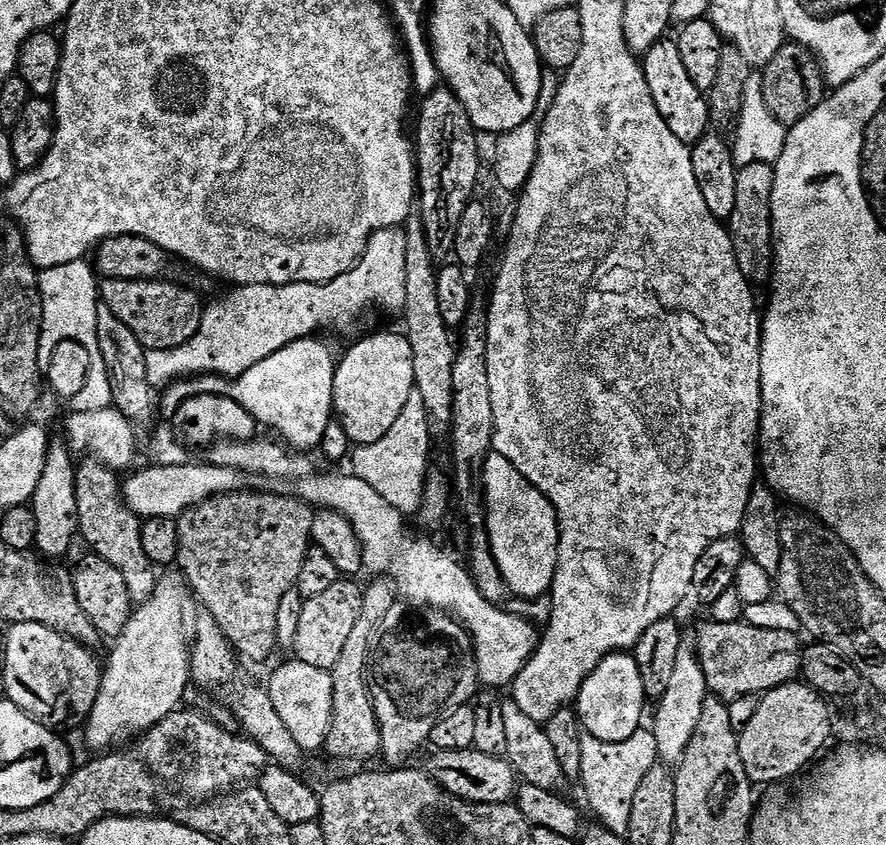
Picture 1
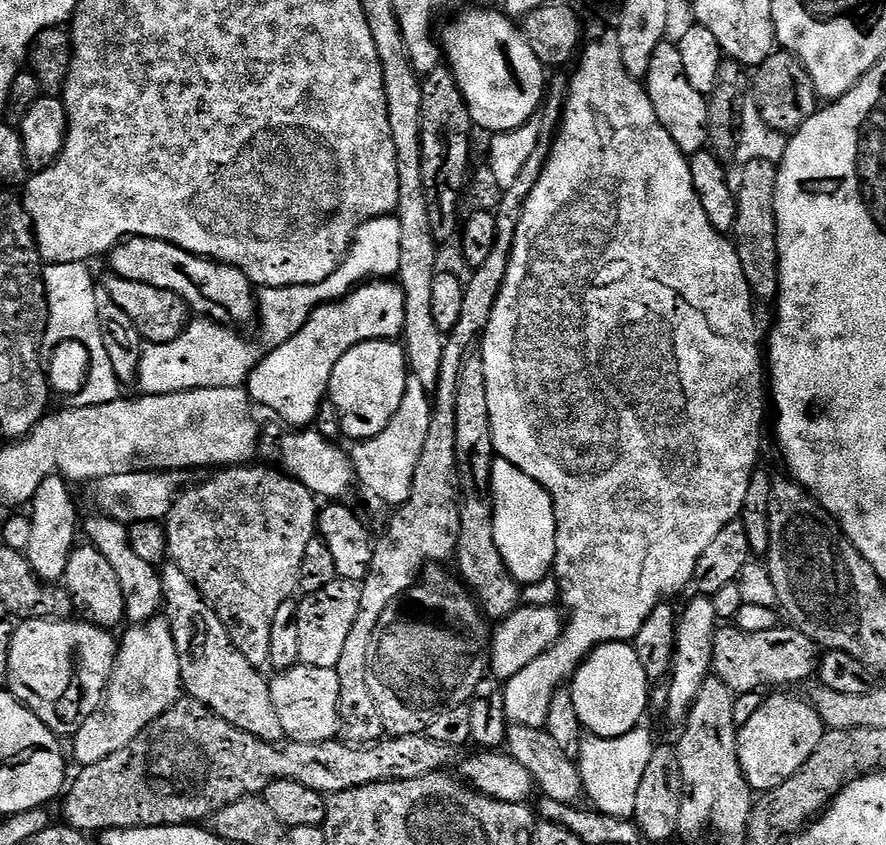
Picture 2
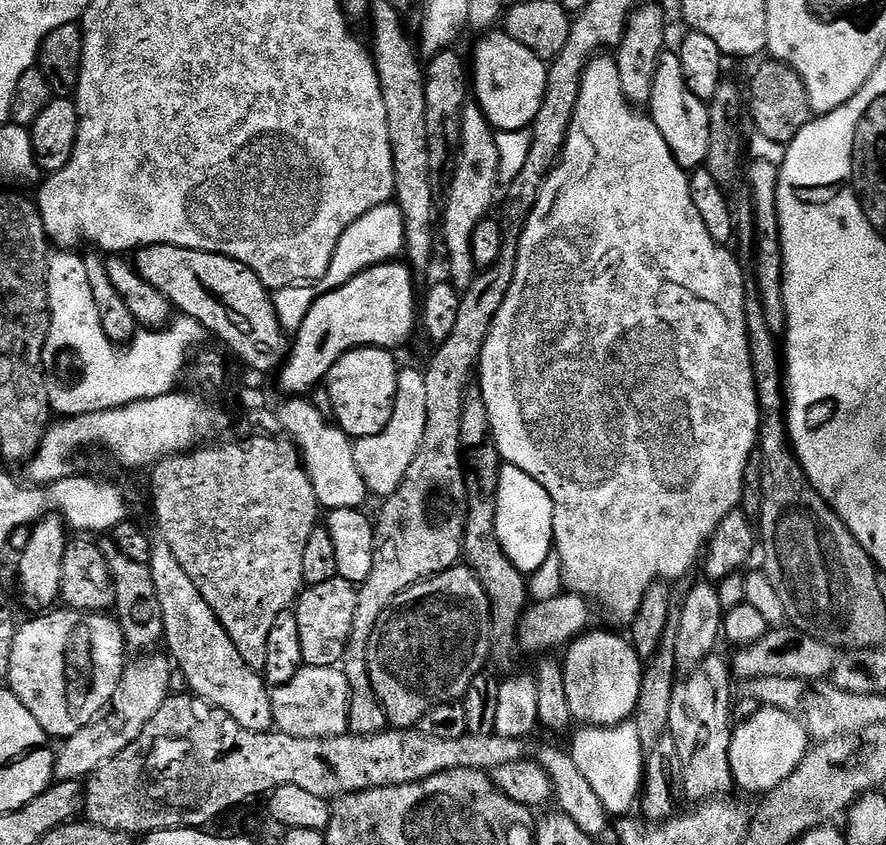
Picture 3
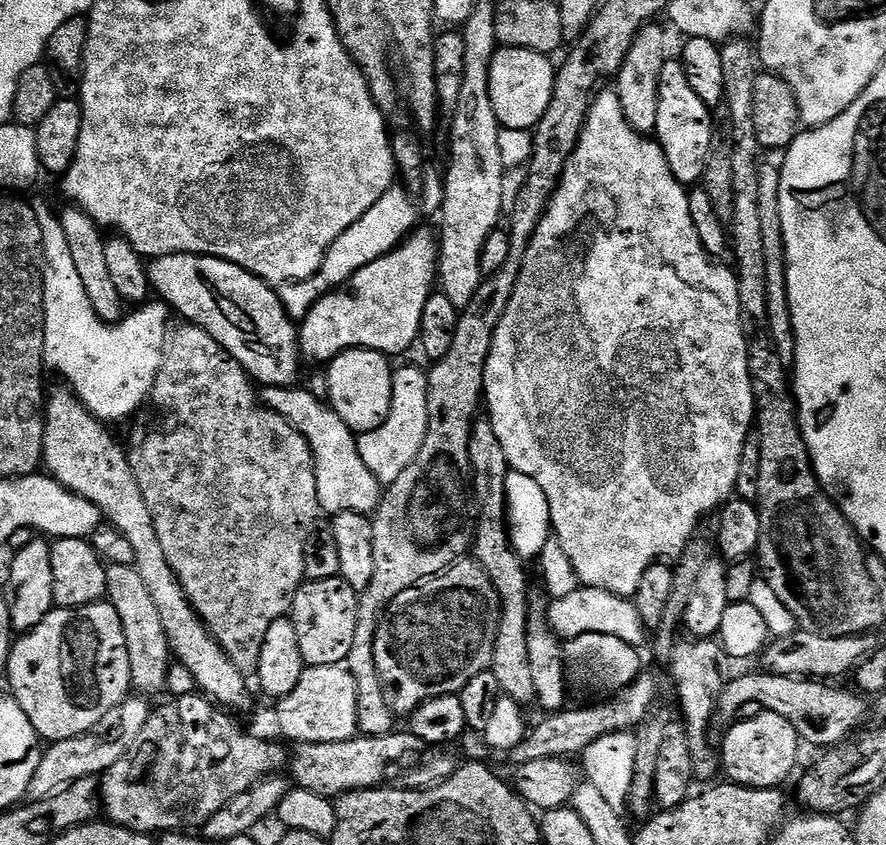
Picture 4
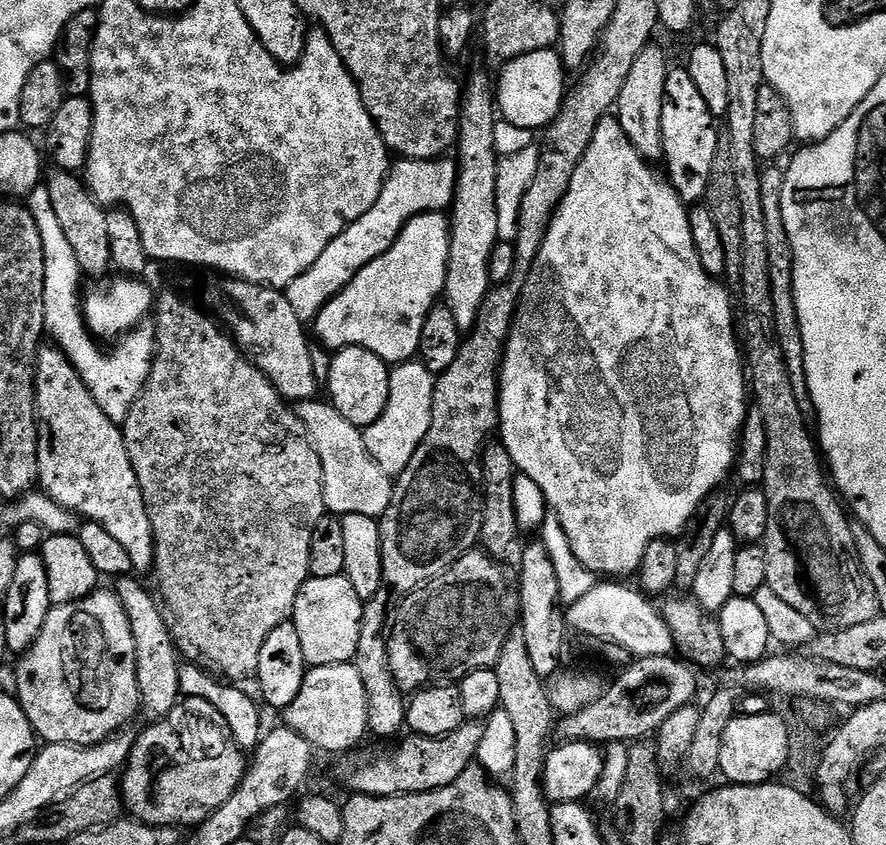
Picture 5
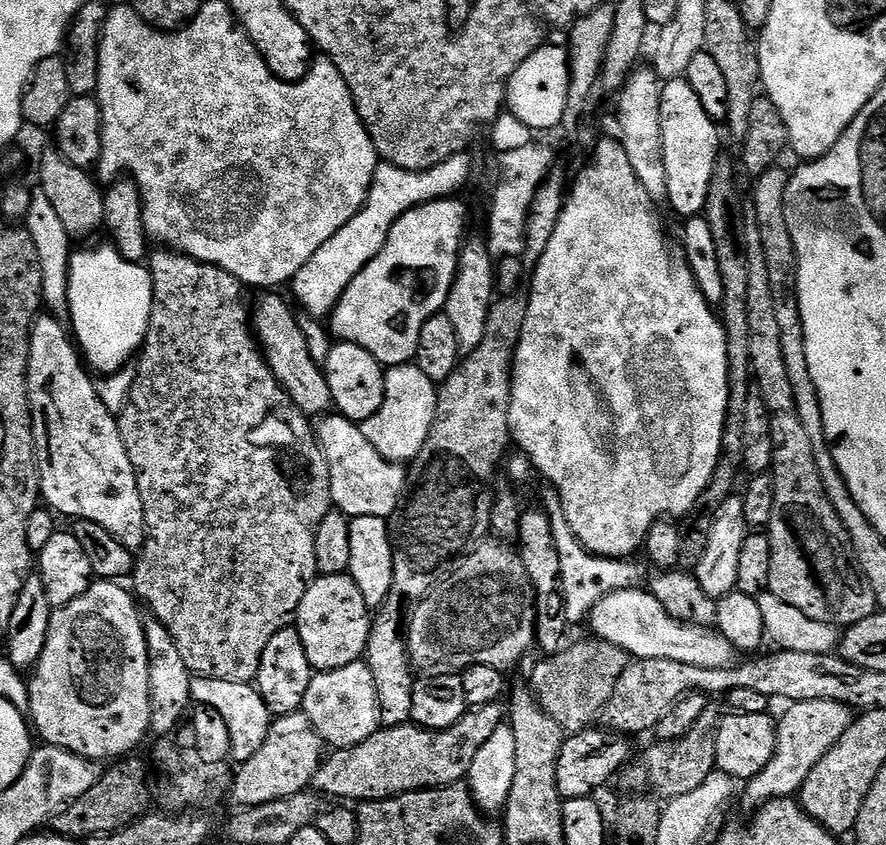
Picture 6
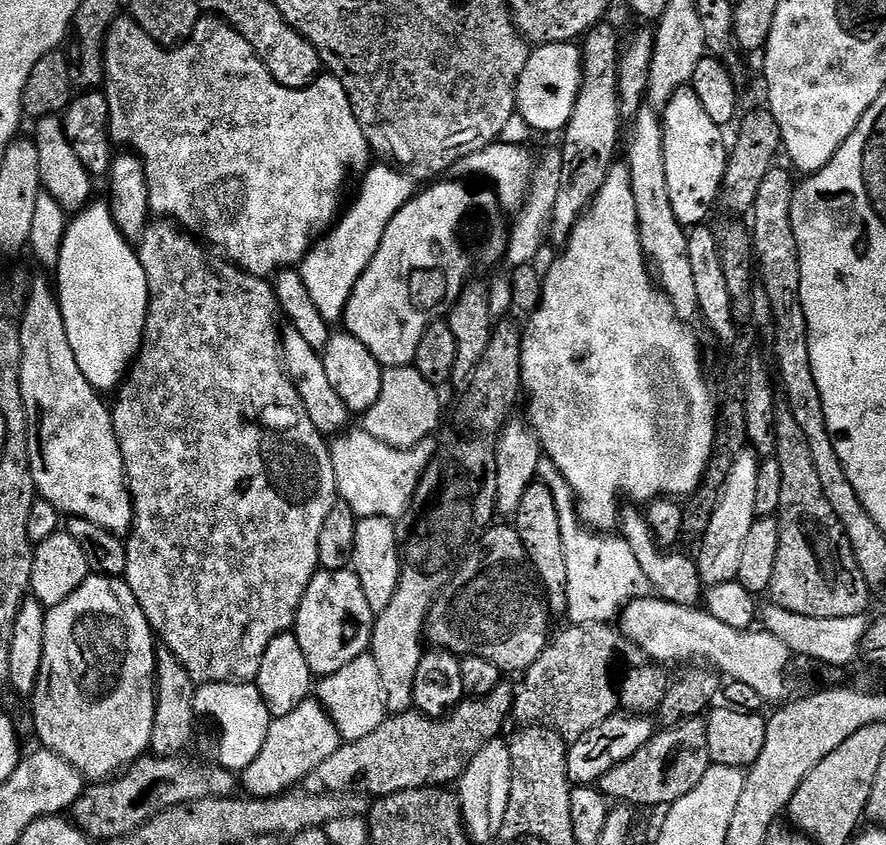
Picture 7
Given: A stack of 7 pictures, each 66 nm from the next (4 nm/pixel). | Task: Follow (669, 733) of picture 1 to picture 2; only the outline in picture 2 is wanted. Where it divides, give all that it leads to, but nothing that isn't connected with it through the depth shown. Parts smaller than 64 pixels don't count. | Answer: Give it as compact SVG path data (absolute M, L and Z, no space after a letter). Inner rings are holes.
M696 596L685 606L684 612L679 613L676 622L676 649L672 655L672 671L666 680L668 690L668 707L666 716L677 722L683 721L688 715L688 711L694 704L694 698L698 696L698 690L702 688L702 682L707 676L713 675L712 670L712 639L716 636L718 621L714 614L714 606L707 596Z

